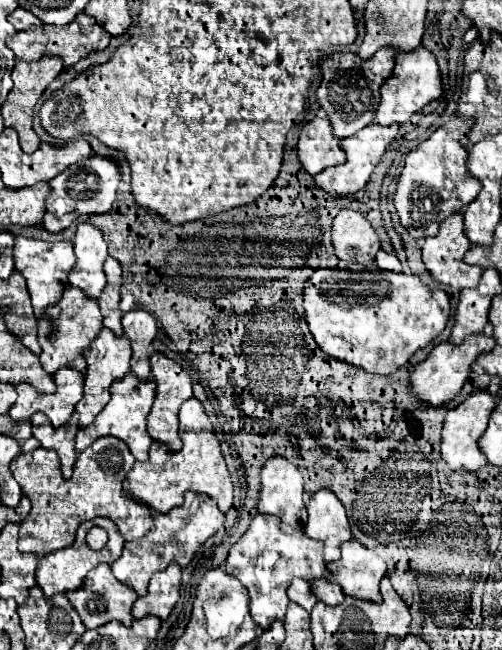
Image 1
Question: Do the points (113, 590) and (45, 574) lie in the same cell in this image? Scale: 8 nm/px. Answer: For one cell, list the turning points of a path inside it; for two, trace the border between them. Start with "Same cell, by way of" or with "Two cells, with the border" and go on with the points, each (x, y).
Two cells, with the border (66, 594), (68, 591), (78, 590), (78, 587), (82, 586), (83, 580), (89, 575), (89, 572), (91, 570), (94, 570), (99, 564), (111, 564)

